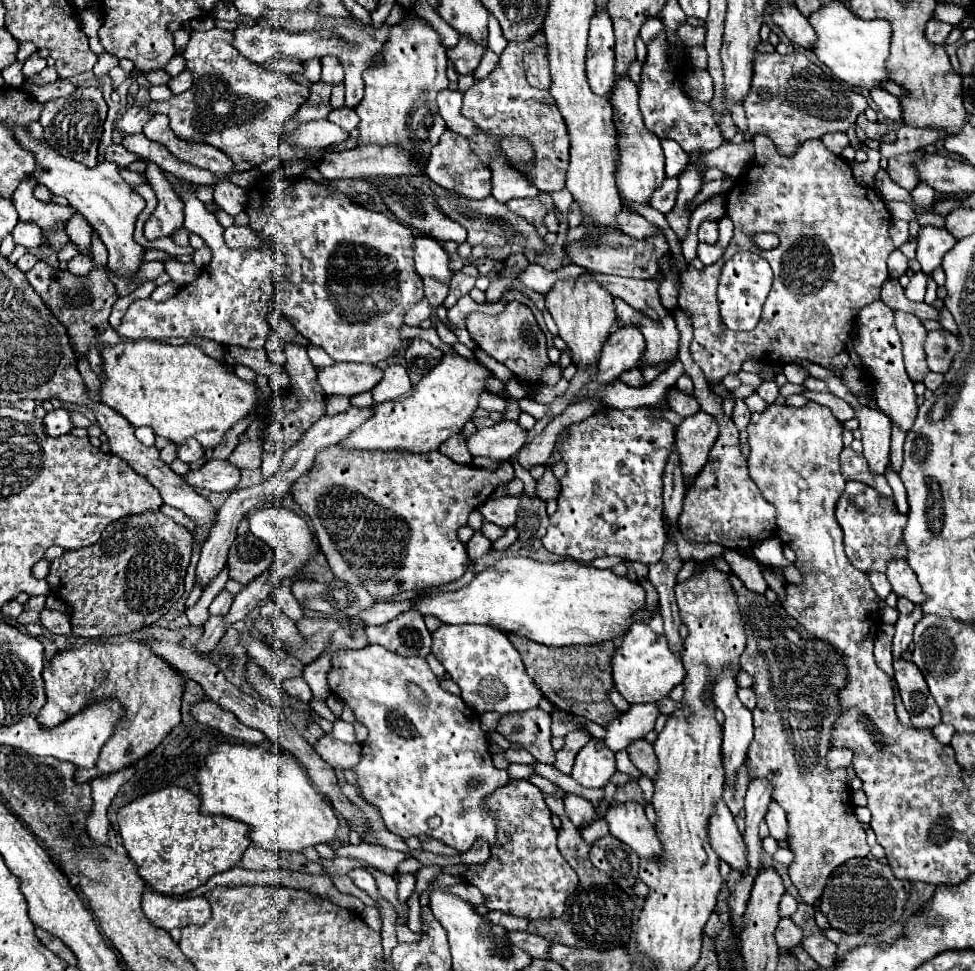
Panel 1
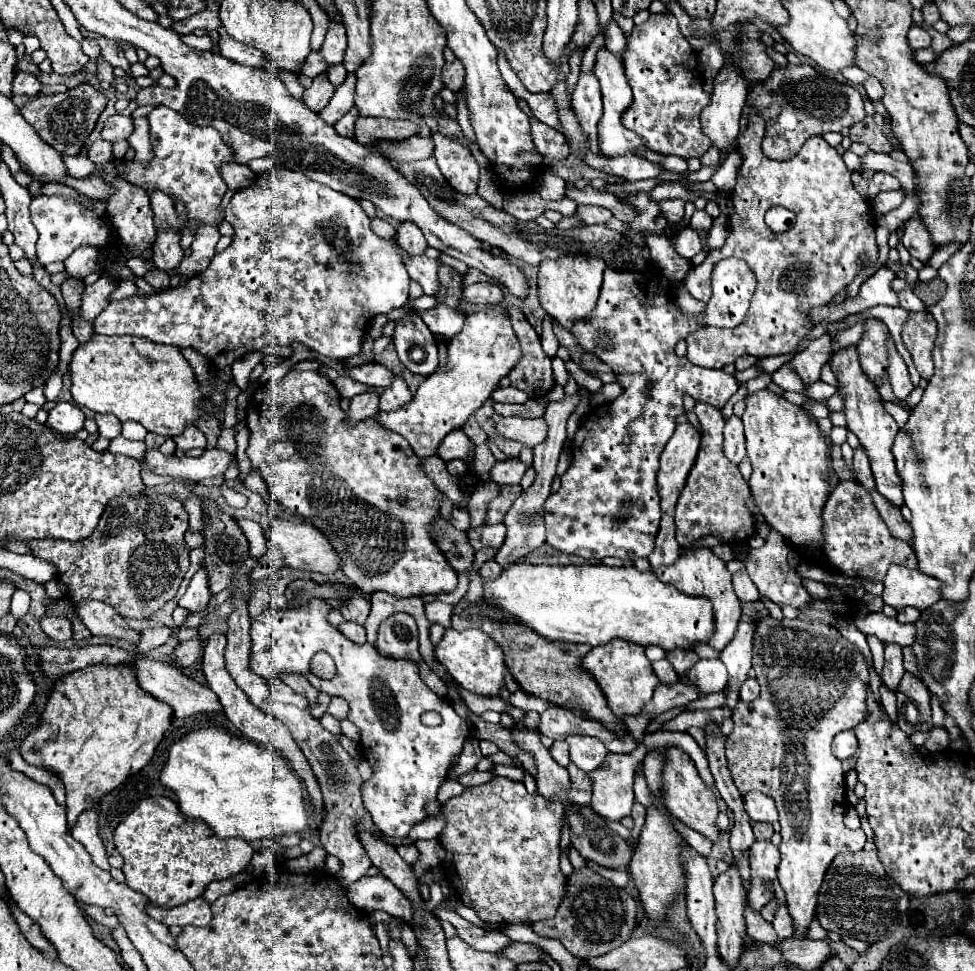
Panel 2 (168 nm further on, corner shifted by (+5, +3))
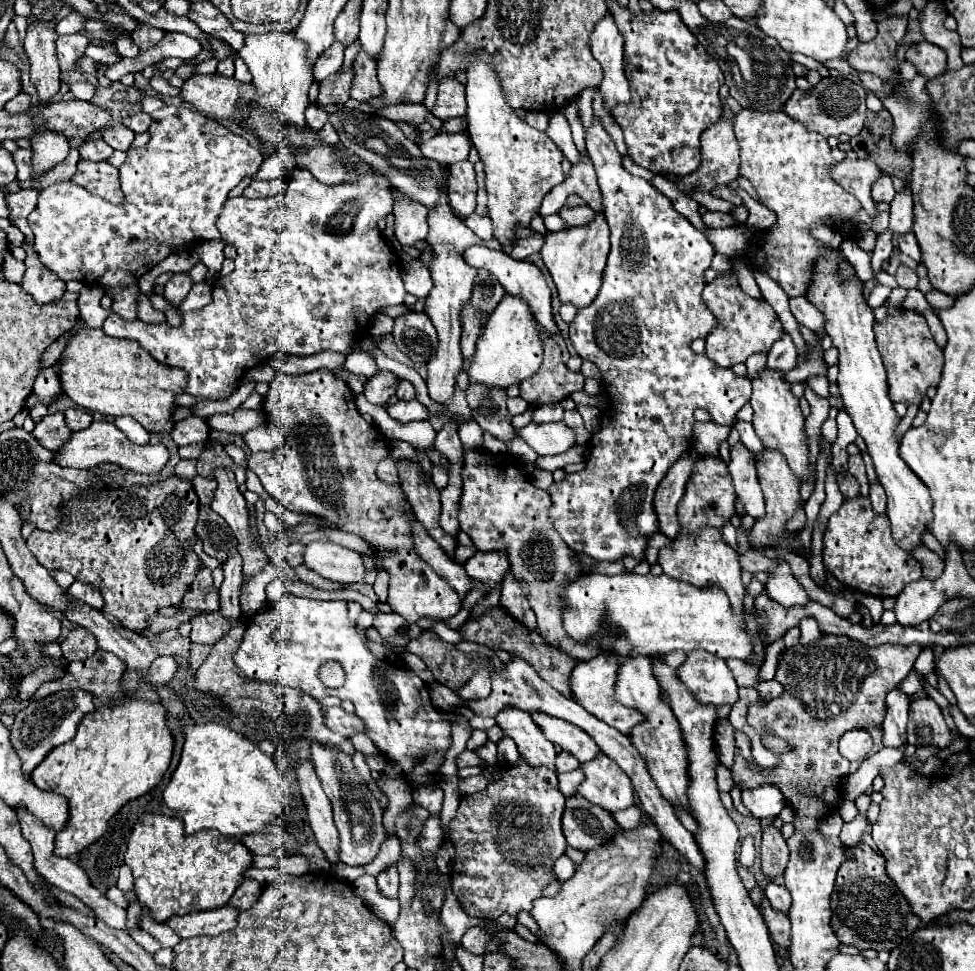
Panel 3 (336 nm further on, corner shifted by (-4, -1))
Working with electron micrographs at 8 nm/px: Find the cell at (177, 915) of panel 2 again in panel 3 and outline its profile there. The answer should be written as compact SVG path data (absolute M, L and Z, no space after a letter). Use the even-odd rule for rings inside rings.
M227 904L219 910L173 916L167 920L167 926L173 928L181 938L193 938L201 934L217 936L221 932L233 930L237 926L237 916L239 916L239 910Z

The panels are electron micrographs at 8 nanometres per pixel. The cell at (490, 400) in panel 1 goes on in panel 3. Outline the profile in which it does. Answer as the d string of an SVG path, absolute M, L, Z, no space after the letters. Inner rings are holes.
M545 404L535 408L533 412L533 420L535 422L555 422L555 420L563 420L563 406L561 404Z

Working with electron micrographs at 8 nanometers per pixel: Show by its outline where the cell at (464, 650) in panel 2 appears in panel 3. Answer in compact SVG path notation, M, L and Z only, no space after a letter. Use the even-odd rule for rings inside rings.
M491 668L475 670L473 678L463 686L463 690L457 690L457 696L465 702L487 698L489 694L491 694Z

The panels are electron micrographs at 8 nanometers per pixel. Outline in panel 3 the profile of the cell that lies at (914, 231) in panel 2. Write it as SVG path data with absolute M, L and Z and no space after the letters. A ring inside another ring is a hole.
M907 232L907 234L901 234L899 240L897 240L897 246L903 254L911 256L915 262L921 260L921 250L919 250L919 244L915 240L915 234L913 232Z

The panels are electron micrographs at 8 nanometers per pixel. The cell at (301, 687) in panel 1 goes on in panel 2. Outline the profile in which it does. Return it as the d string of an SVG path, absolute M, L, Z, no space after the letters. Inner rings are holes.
M272 678L268 682L270 682L270 692L272 692L274 702L288 702L288 704L294 704L298 708L308 708L306 698L302 698L294 690L290 690L290 686L286 686L280 678Z

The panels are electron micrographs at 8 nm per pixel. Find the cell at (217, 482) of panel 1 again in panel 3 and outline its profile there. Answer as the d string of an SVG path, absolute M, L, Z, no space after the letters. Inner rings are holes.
M101 420L101 422L93 422L85 430L73 432L69 436L69 440L55 452L55 460L59 462L59 466L83 468L83 470L89 470L101 462L113 462L125 470L133 470L133 472L141 472L141 474L157 474L167 462L167 448L163 444L137 446L137 444L129 442L127 436L113 422Z

